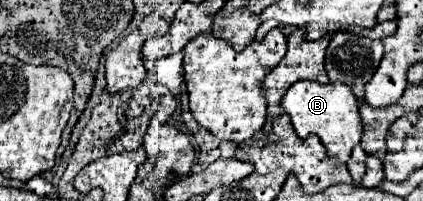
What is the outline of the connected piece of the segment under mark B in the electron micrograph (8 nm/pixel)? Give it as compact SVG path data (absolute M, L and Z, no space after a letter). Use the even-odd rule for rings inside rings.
M311 80L295 82L285 92L281 106L291 116L291 124L297 136L303 138L309 134L317 134L325 144L329 156L333 156L337 162L347 162L351 150L361 140L363 124L359 116L359 102L343 82L331 82L331 84L319 84Z

